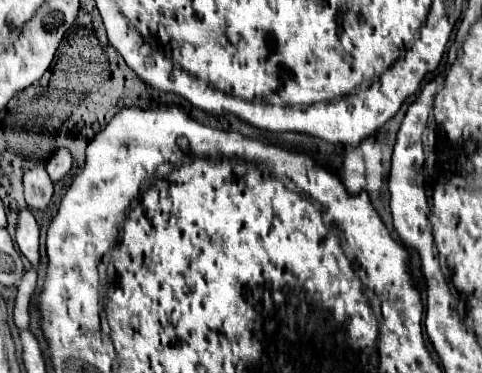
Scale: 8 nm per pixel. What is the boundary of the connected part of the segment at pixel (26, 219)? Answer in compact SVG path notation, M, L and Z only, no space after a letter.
M22 209L18 213L18 229L16 229L16 243L20 251L26 255L26 259L36 267L40 261L40 249L38 249L38 223L30 209Z

